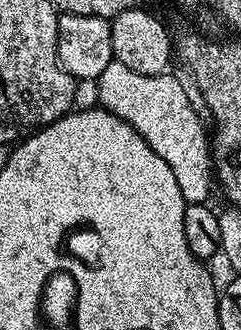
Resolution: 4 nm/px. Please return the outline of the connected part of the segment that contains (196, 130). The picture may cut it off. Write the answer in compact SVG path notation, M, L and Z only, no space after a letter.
M112 59L109 67L105 67L105 71L101 71L101 75L97 78L98 104L108 109L113 115L125 119L125 123L129 123L129 127L133 127L133 131L137 131L141 139L145 139L145 143L149 143L149 147L153 147L153 151L157 151L157 155L161 155L161 159L165 159L165 163L173 167L177 187L181 187L181 195L187 204L202 205L208 200L211 185L213 189L213 158L209 133L208 130L207 133L203 130L203 121L199 118L199 113L195 110L195 105L191 102L186 87L177 78L171 76L170 72L161 75L141 75L137 71L129 71L125 63Z

